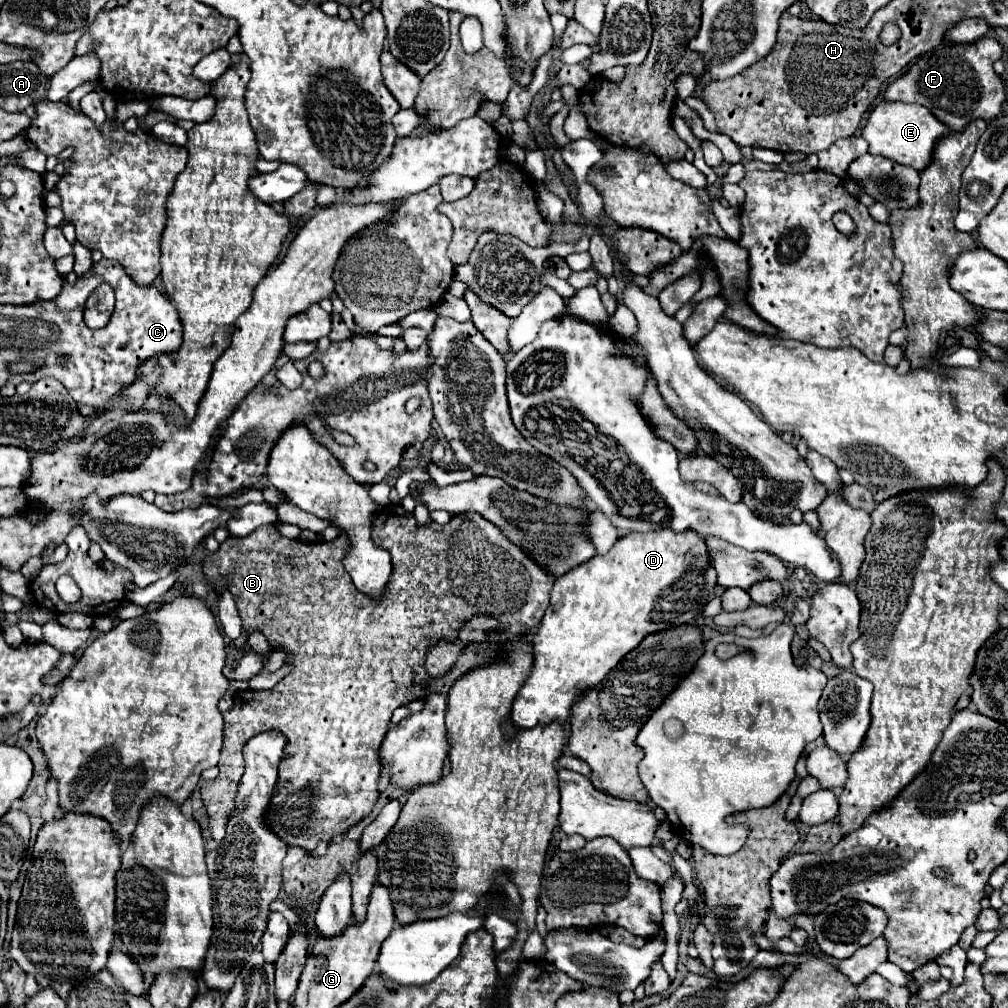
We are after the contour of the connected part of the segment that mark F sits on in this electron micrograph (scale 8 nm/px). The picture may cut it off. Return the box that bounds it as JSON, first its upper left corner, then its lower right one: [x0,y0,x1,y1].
[884,37,1006,131]

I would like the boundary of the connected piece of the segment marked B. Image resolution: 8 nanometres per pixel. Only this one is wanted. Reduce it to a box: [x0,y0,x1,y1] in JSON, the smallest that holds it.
[200,505,554,853]

